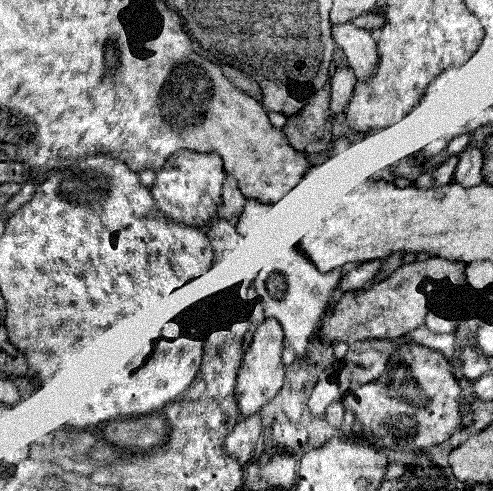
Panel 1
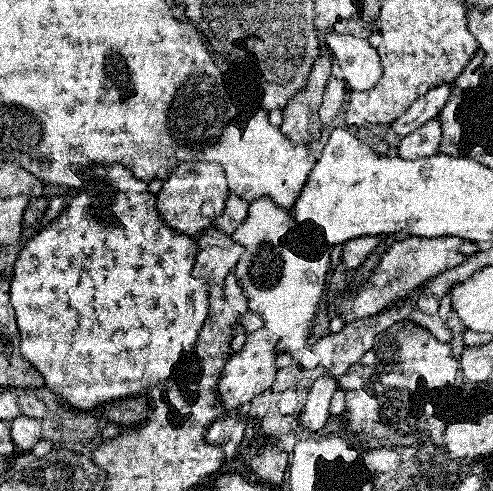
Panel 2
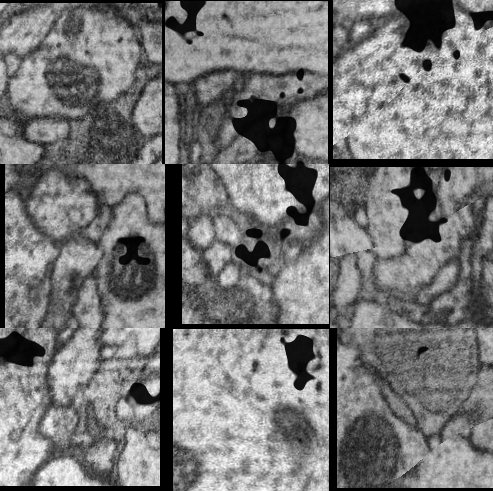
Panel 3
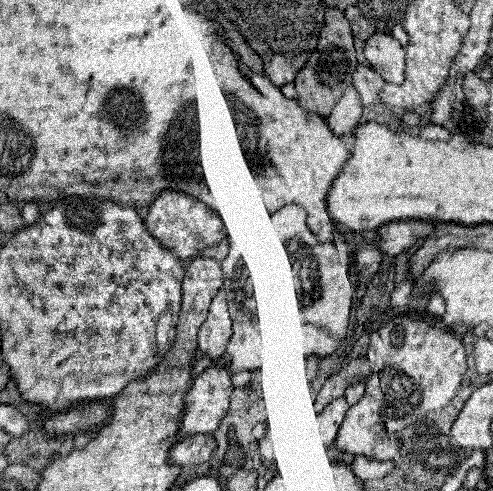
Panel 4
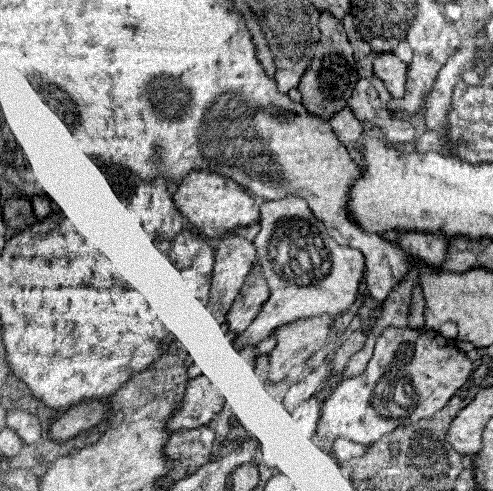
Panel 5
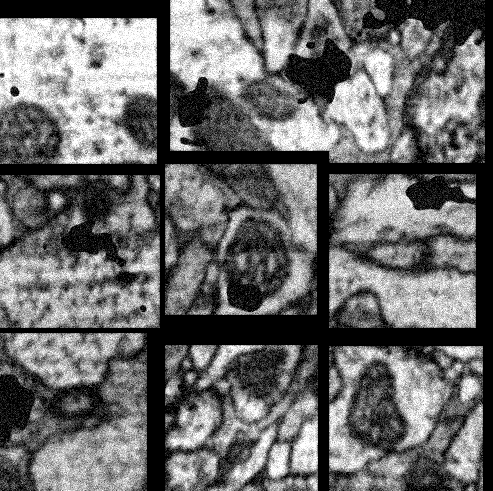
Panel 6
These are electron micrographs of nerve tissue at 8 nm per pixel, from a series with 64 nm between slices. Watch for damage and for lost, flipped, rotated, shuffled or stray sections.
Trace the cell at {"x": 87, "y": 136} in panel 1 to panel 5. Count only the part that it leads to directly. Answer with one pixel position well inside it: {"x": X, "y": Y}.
{"x": 120, "y": 56}

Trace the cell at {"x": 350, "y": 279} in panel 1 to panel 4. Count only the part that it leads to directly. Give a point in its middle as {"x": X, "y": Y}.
{"x": 398, "y": 236}

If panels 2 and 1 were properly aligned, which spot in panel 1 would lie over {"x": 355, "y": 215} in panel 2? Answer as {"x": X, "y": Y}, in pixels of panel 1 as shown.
{"x": 366, "y": 240}

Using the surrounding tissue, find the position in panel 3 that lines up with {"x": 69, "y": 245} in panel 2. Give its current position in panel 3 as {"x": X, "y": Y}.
{"x": 372, "y": 72}

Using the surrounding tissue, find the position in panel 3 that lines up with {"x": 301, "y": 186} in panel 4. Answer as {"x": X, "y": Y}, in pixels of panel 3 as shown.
{"x": 139, "y": 178}

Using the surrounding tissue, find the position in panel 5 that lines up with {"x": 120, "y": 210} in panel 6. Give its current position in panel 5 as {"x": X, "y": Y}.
{"x": 139, "y": 192}

